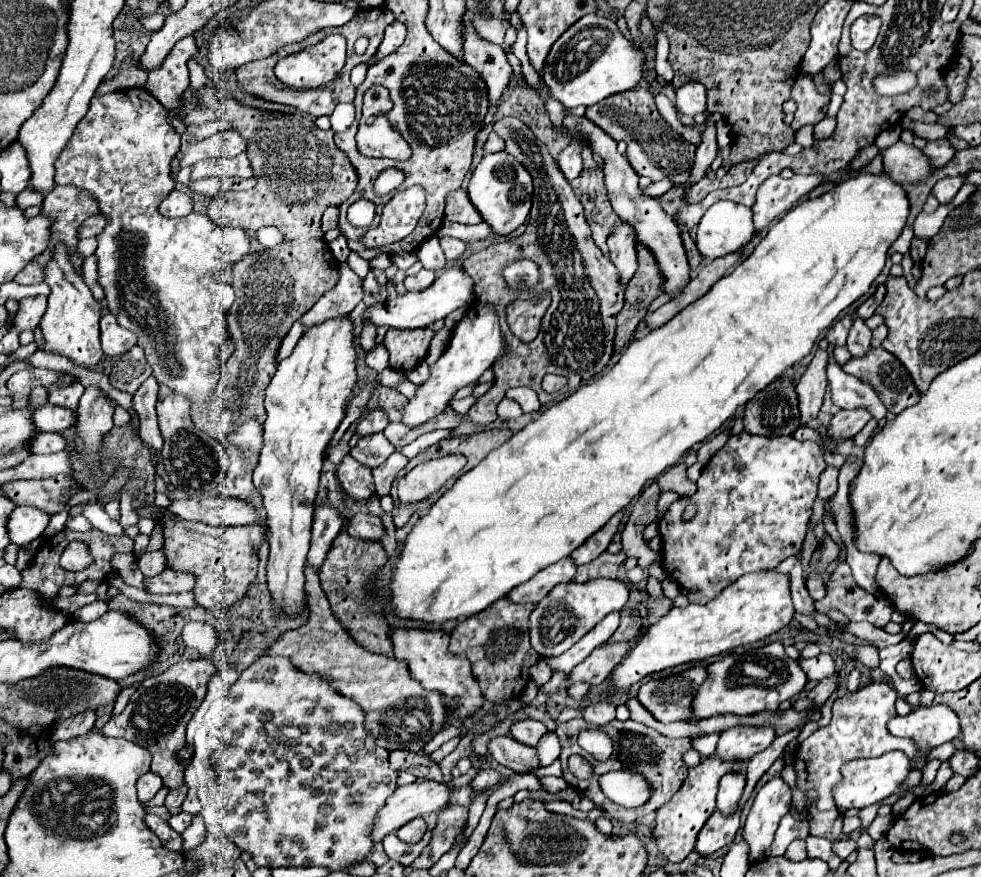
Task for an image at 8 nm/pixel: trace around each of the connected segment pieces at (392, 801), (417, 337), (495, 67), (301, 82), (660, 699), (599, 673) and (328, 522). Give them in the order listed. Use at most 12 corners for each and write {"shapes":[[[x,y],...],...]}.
{"shapes":[[[448,786],[396,788],[372,824],[372,842],[418,816],[444,810]],[[388,330],[390,368],[408,372],[428,352],[434,332]],[[464,18],[462,56],[486,82],[490,104],[512,68],[498,44],[482,40]],[[330,34],[282,58],[274,74],[292,90],[334,80],[346,40]],[[706,666],[642,684],[638,702],[658,720],[692,714]],[[634,640],[598,646],[572,670],[570,684],[602,684]],[[336,508],[314,510],[308,562],[320,568],[340,528]]]}

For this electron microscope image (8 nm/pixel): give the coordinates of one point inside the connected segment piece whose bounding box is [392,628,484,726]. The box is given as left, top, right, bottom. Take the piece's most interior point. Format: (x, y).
(426, 653)

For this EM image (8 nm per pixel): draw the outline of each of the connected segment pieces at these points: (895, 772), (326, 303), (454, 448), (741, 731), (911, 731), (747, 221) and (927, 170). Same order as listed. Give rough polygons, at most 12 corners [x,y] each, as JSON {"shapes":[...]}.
{"shapes":[[[904,752],[844,764],[836,808],[862,810],[910,772]],[[340,264],[340,280],[302,316],[304,330],[348,316],[362,280]],[[492,428],[472,436],[442,440],[412,458],[404,472],[420,462],[464,454],[468,466],[480,464],[502,446],[510,430]],[[734,726],[722,732],[722,760],[750,760],[768,748],[776,732]],[[916,706],[888,732],[920,752],[954,740],[960,722],[948,706]],[[714,204],[700,218],[696,246],[708,260],[744,248],[752,210]],[[912,144],[884,148],[884,170],[912,184],[932,174],[928,158]]]}

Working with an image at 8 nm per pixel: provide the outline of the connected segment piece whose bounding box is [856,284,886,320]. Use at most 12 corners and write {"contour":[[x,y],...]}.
{"contour":[[878,286],[874,296],[856,310],[860,318],[870,318],[884,300],[886,288]]}

